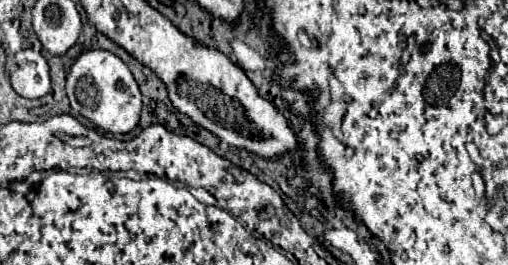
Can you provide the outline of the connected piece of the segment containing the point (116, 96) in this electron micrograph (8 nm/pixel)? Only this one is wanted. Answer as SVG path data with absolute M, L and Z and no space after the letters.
M85 50L69 70L65 84L73 112L85 116L99 128L111 134L131 132L141 114L141 92L139 86L121 58L107 50Z

